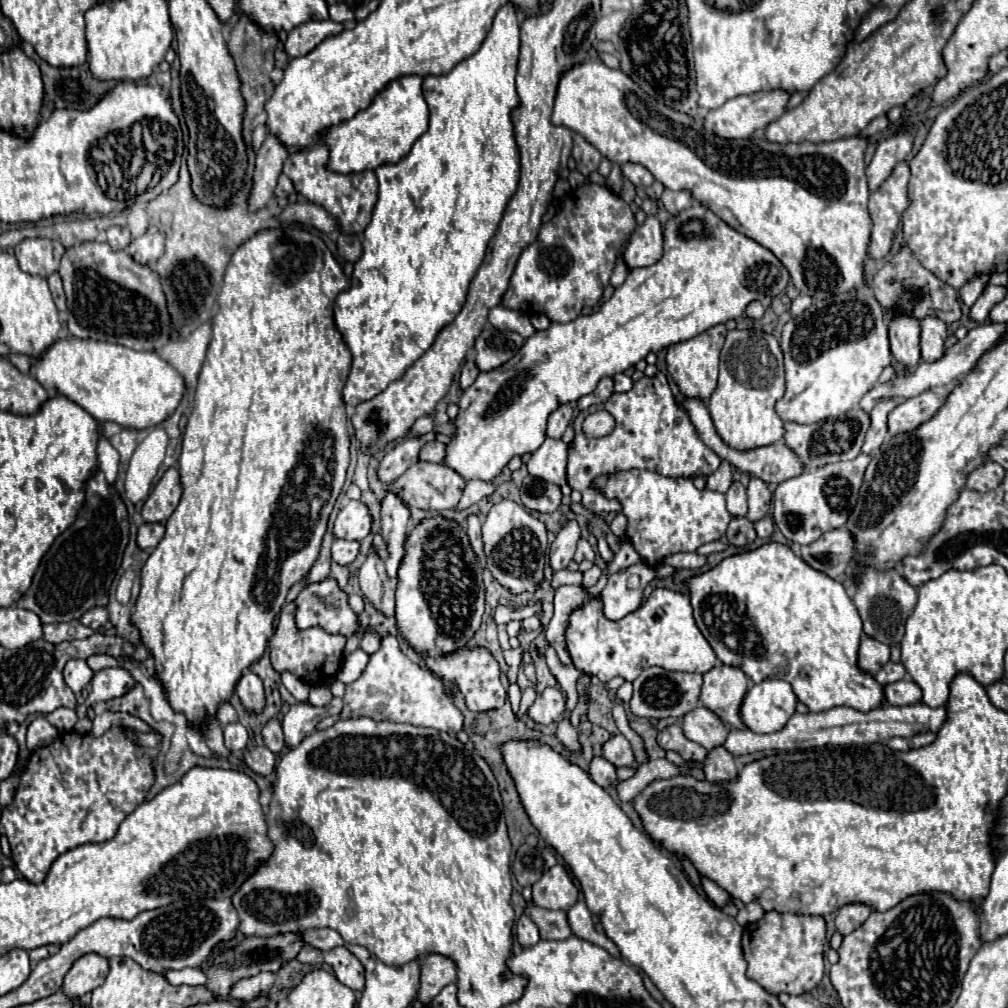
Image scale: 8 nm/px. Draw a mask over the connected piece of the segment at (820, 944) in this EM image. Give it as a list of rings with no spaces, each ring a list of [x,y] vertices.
[[[766,912],[762,920],[748,924],[742,936],[744,958],[748,960],[746,976],[762,984],[770,994],[788,992],[792,996],[810,992],[824,976],[826,924],[822,916],[796,916]]]

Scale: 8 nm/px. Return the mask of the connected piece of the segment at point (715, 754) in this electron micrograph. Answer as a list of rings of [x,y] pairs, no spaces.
[[[722,746],[714,748],[712,752],[708,752],[708,756],[704,760],[704,774],[706,774],[706,780],[712,784],[736,780],[738,770],[736,770],[734,756],[730,752],[726,752]]]

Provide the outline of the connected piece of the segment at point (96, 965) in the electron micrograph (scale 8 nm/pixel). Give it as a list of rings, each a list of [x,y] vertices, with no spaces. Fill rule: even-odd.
[[[84,954],[80,956],[74,966],[64,976],[62,990],[68,996],[84,996],[92,992],[100,984],[104,984],[108,976],[108,958],[100,954]]]

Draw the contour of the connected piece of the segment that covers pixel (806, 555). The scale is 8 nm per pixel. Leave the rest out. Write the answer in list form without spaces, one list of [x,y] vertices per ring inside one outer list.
[[[840,528],[826,532],[808,546],[802,546],[800,558],[814,570],[838,580],[848,570],[850,562],[854,560],[854,554],[856,544],[852,540],[852,534]]]

